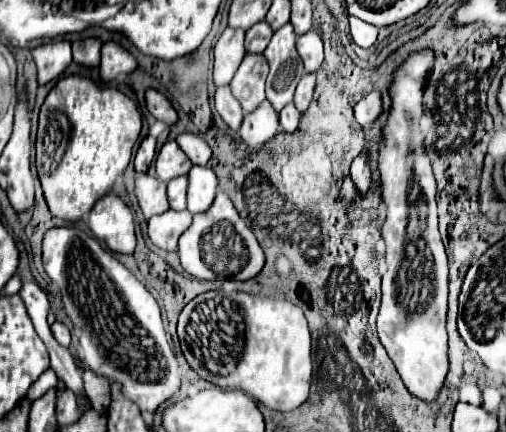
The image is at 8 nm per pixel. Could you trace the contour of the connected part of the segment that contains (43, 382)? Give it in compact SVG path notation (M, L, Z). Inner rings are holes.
M48 369L48 373L44 373L32 387L30 387L30 391L28 391L28 399L30 401L36 401L36 399L40 399L48 389L52 389L52 387L56 387L58 385L58 379L54 377L54 373L52 373L52 369Z

